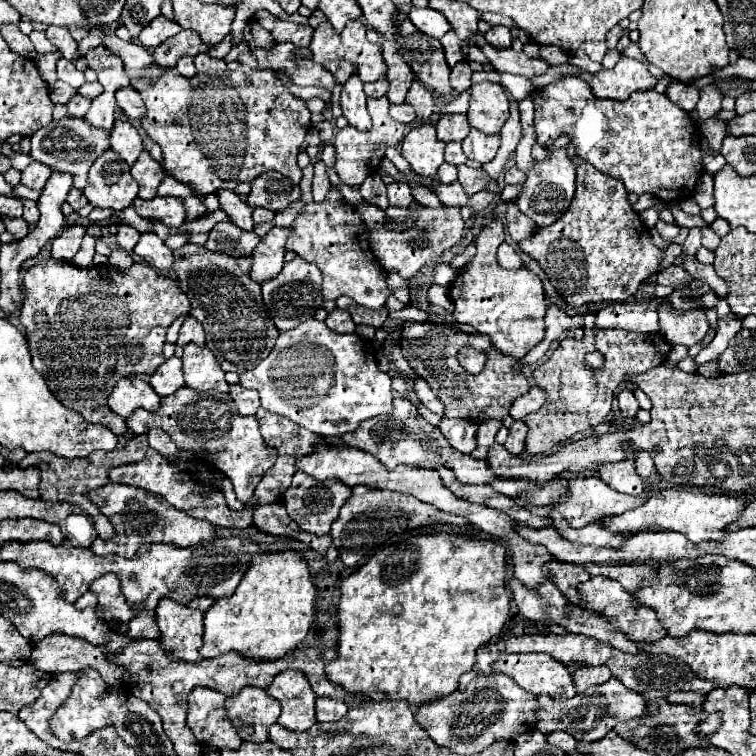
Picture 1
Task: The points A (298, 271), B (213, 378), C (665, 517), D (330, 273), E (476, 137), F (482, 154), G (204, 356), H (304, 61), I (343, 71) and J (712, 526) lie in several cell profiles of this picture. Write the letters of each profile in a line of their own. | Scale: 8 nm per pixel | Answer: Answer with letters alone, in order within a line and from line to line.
A
B G
C J
D
E F
H
I

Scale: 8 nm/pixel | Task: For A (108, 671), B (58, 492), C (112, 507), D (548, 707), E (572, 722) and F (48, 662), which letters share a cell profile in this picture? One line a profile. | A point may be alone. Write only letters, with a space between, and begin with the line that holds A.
A F
B
C
D E

